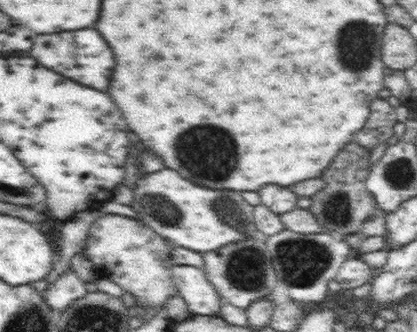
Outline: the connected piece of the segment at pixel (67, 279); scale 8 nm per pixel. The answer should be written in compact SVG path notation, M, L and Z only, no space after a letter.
M70 267L49 285L45 300L57 314L61 310L66 310L75 299L83 297L85 293L87 293L85 282Z

